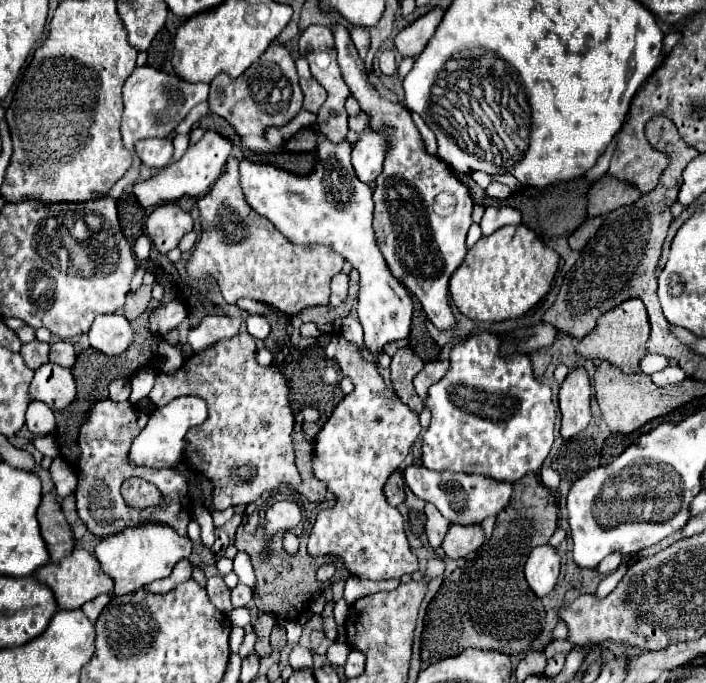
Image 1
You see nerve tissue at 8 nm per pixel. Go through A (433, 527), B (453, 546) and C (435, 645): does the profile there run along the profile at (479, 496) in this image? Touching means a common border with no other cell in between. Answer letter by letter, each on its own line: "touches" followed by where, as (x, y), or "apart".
A: touches (439, 511)
B: touches (465, 524)
C: touches (508, 501)

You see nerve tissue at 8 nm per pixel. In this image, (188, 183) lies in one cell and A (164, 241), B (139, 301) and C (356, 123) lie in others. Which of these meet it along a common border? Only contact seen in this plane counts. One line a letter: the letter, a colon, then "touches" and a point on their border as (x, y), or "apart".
A: touches (159, 204)
B: apart
C: apart

